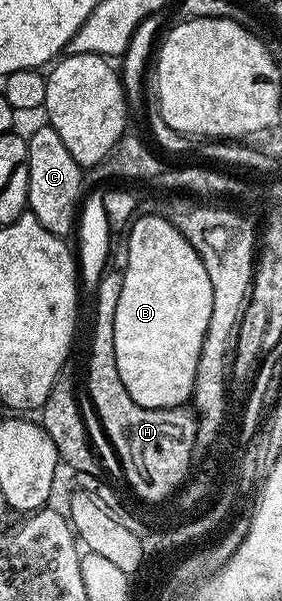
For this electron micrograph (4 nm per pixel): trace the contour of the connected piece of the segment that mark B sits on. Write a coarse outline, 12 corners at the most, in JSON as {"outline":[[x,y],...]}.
{"outline":[[165,214],[141,215],[113,349],[129,397],[181,407],[213,284]]}

